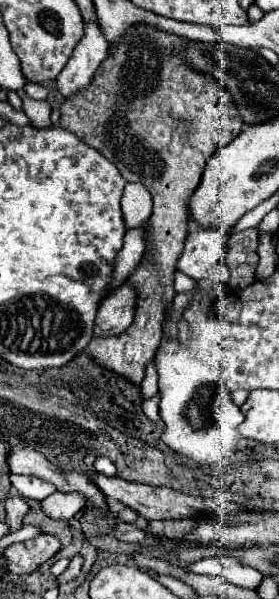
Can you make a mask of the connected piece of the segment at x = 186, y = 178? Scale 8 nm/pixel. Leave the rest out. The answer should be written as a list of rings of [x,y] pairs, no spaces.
[[[146,24],[132,26],[124,34],[122,46],[100,64],[88,90],[74,94],[60,106],[62,118],[58,122],[58,128],[70,130],[82,142],[96,148],[100,154],[104,154],[104,158],[116,164],[116,168],[128,182],[144,184],[154,200],[154,212],[150,216],[152,232],[148,234],[148,240],[154,246],[150,262],[138,264],[138,268],[128,276],[128,282],[138,290],[134,322],[130,324],[128,330],[124,330],[118,336],[92,338],[92,342],[86,348],[86,354],[96,364],[130,380],[132,384],[142,382],[146,364],[154,358],[162,340],[162,322],[164,322],[162,304],[166,304],[174,296],[176,262],[182,254],[182,246],[188,236],[188,222],[190,222],[188,200],[200,182],[200,174],[204,170],[206,160],[214,154],[214,150],[218,150],[220,144],[228,144],[232,138],[236,138],[238,132],[242,132],[242,122],[234,114],[236,112],[234,104],[222,94],[214,78],[184,66],[182,48],[186,48],[186,44],[188,40],[176,34],[154,30],[152,26]]]

